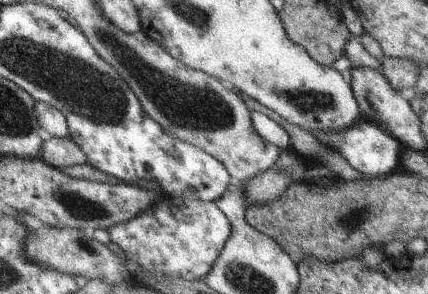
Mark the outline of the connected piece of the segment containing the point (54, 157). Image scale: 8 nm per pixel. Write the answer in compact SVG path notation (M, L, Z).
M69 135L58 138L50 136L49 141L43 144L39 157L60 169L83 166L88 163L86 153Z

